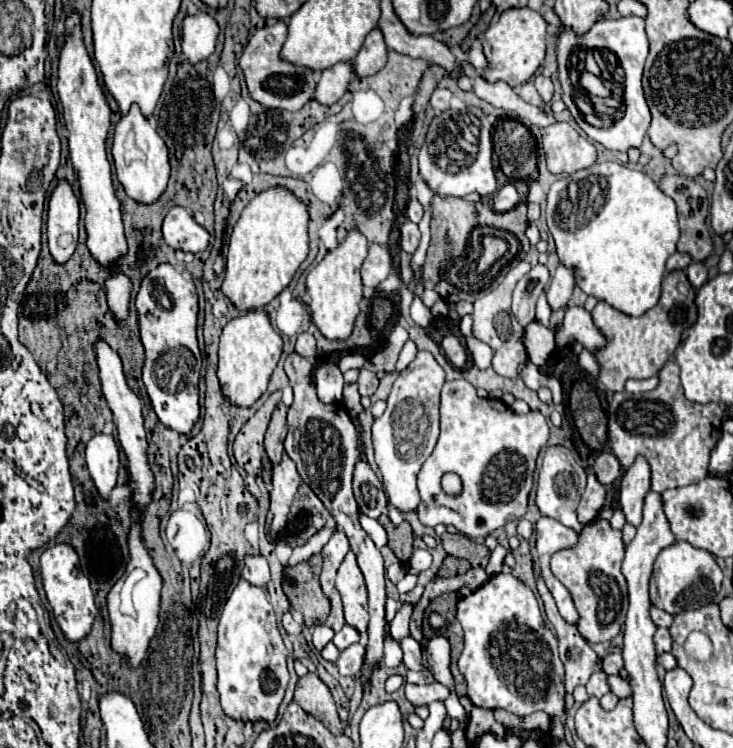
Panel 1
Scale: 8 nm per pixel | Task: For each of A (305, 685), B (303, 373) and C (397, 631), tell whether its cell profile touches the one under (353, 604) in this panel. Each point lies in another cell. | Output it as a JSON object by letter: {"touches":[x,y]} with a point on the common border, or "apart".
{"A":"apart","B":{"touches":[366,593]},"C":"apart"}

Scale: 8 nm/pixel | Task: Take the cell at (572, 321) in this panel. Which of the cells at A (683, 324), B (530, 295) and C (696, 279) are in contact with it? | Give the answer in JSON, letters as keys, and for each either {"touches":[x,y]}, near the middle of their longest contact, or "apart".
{"A":{"touches":[599,331]},"B":"apart","C":"apart"}

